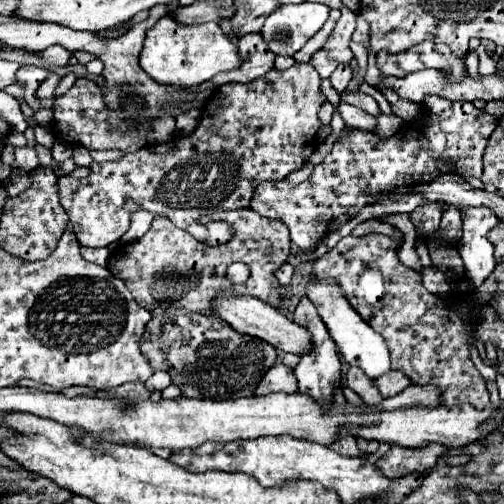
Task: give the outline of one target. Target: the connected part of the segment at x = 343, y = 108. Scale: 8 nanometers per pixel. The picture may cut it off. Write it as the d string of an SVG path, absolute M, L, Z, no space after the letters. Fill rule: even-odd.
M341 103L339 105L339 113L343 117L343 121L349 125L349 127L357 127L357 129L367 129L367 131L373 131L377 127L377 119L373 115L369 115L367 111L359 109L359 107L353 107L349 103Z

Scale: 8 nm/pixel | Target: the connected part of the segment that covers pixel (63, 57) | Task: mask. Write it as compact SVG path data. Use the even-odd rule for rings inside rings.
M55 45L55 47L45 49L43 53L39 51L37 55L39 55L45 63L51 63L51 65L67 65L67 63L69 63L69 57L71 57L71 51L63 49L61 45Z

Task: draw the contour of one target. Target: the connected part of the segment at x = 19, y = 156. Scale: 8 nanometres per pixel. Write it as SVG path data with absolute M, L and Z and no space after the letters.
M19 147L19 149L15 149L15 161L17 161L17 165L23 171L33 171L33 169L39 167L37 153L35 153L33 147Z

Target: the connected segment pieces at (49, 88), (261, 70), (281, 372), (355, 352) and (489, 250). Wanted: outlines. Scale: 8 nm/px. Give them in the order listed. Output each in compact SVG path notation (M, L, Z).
M51 73L51 75L41 83L41 87L37 89L37 97L55 97L55 91L57 91L59 83L61 83L61 77L59 77L57 73Z
M249 33L239 39L239 55L243 57L243 65L231 73L217 75L217 79L211 79L211 83L203 83L199 87L193 87L191 91L203 91L203 89L217 89L225 83L237 81L237 83L251 83L267 71L273 69L275 53L267 47L265 39L261 33Z
M283 363L273 365L263 375L259 387L255 389L255 395L269 395L275 391L283 391L283 393L295 393L297 391L297 381L293 377L293 371Z
M311 281L307 285L307 293L305 293L317 307L323 323L329 329L329 335L333 337L339 353L343 355L343 359L349 365L355 365L359 369L363 369L371 379L377 379L379 375L391 371L391 355L389 355L389 347L385 343L385 339L373 331L373 327L369 327L359 313L349 305L349 301L341 295L339 287L335 287L333 281Z
M465 207L463 217L463 237L459 241L459 253L465 263L467 277L475 287L483 283L495 269L493 243L487 239L489 231L497 227L499 217L489 207Z

